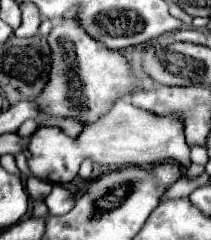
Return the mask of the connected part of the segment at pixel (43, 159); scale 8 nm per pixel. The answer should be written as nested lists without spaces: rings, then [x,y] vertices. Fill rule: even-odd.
[[[119,100],[111,108],[109,114],[101,116],[93,124],[87,124],[77,140],[69,138],[57,126],[37,128],[37,132],[31,138],[29,152],[33,156],[29,160],[31,172],[37,178],[41,178],[45,182],[49,180],[53,184],[71,182],[78,175],[81,162],[87,156],[91,156],[93,162],[107,164],[107,166],[111,166],[111,164],[117,164],[117,166],[127,166],[127,164],[129,166],[143,166],[143,164],[159,164],[163,160],[179,162],[181,168],[185,168],[185,170],[191,166],[191,158],[189,158],[189,150],[187,150],[185,136],[183,136],[183,130],[181,130],[181,122],[173,116],[157,118],[151,112],[135,108],[127,100]]]

